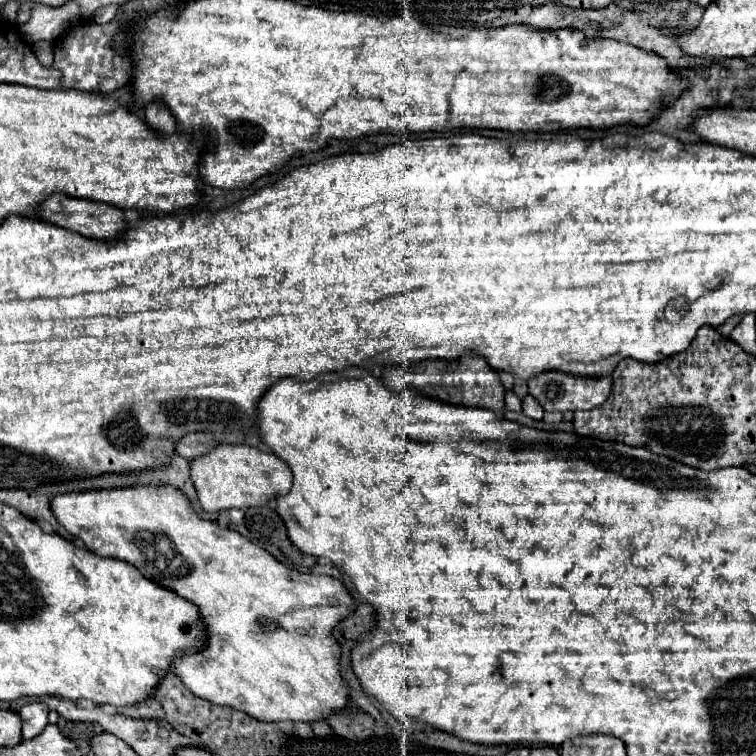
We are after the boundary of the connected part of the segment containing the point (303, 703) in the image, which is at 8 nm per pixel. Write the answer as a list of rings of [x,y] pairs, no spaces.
[[[138,486],[138,488],[116,488],[116,490],[90,490],[90,492],[72,492],[72,494],[58,494],[52,500],[52,512],[56,516],[56,520],[76,538],[80,538],[86,548],[102,558],[116,558],[116,560],[126,560],[130,564],[134,564],[146,578],[158,582],[160,574],[162,574],[162,586],[174,590],[178,596],[184,596],[186,600],[194,602],[200,608],[200,614],[206,622],[208,628],[208,646],[204,646],[202,652],[194,654],[194,656],[184,656],[180,658],[180,662],[174,662],[174,672],[176,676],[182,678],[184,686],[188,686],[196,696],[210,700],[214,704],[220,706],[232,706],[236,710],[246,712],[248,716],[262,720],[262,722],[316,722],[316,720],[326,720],[330,714],[334,714],[336,710],[350,710],[350,688],[346,686],[342,672],[340,672],[340,644],[334,638],[334,628],[348,618],[354,612],[354,600],[350,596],[350,592],[346,590],[346,586],[332,578],[332,576],[318,576],[318,574],[302,574],[294,568],[284,566],[282,562],[278,562],[270,552],[266,552],[264,548],[252,544],[250,540],[246,540],[240,532],[230,530],[230,528],[222,528],[216,522],[204,520],[196,514],[194,506],[190,504],[190,500],[176,488],[172,486]]]

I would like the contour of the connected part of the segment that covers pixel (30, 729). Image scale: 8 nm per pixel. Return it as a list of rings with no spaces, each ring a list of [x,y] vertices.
[[[32,702],[18,710],[22,718],[22,736],[24,740],[36,738],[48,726],[48,706],[44,702]]]

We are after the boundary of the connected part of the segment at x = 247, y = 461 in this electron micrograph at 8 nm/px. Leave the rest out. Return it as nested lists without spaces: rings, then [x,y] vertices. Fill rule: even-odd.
[[[220,444],[210,454],[190,462],[192,480],[196,482],[198,500],[206,512],[222,512],[232,508],[260,508],[278,496],[286,494],[292,486],[292,472],[276,454],[244,446]]]

